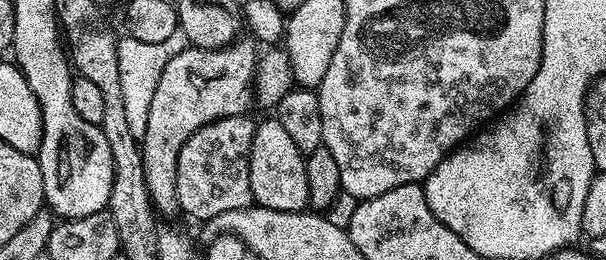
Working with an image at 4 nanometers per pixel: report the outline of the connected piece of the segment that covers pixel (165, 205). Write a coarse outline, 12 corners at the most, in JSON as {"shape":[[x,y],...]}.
{"shape":[[258,44],[183,48],[142,138],[146,190],[180,212],[178,154],[253,107]]}

